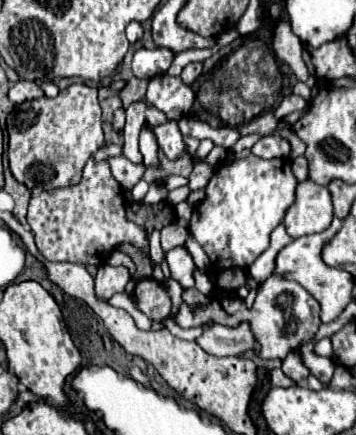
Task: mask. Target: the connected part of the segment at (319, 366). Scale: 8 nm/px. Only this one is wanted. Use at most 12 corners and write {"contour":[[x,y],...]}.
{"contour":[[312,344],[300,348],[304,364],[326,386],[334,374],[330,358],[316,356]]}

